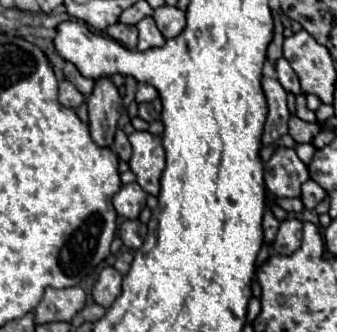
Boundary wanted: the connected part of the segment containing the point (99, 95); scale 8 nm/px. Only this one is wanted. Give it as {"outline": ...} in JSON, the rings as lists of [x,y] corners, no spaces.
{"outline":[[[100,77],[90,93],[88,113],[90,113],[90,135],[98,145],[112,145],[114,133],[118,129],[118,119],[122,113],[122,97],[110,77]]]}

